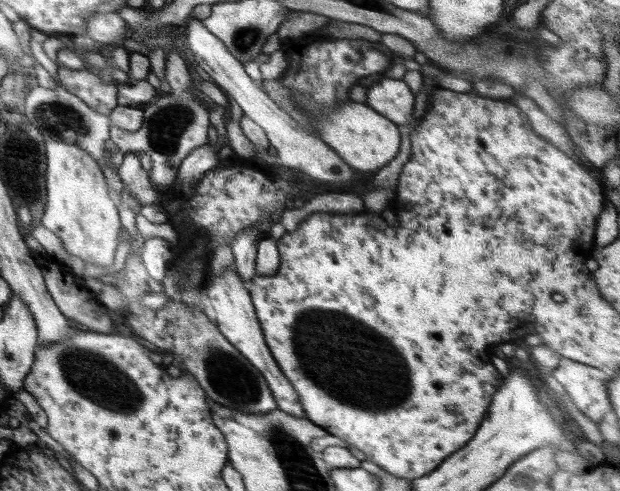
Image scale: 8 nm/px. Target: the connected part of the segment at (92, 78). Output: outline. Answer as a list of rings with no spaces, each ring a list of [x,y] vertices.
[[[59,65],[58,78],[65,90],[78,96],[99,114],[108,116],[117,105],[117,84],[104,83],[97,74],[86,68],[74,69]]]

